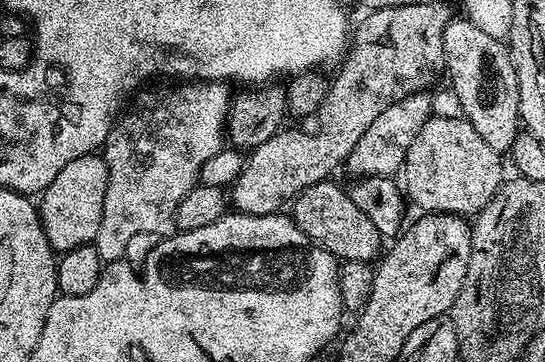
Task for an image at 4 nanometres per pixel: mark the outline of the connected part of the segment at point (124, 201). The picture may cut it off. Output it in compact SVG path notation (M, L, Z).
M193 80L169 85L172 85L169 89L137 92L131 104L117 117L110 135L103 143L102 156L108 168L108 182L104 218L94 242L101 262L121 260L131 237L140 237L143 233L171 234L178 203L182 203L182 199L186 199L186 195L198 184L202 163L211 159L225 144L229 86L223 81Z

